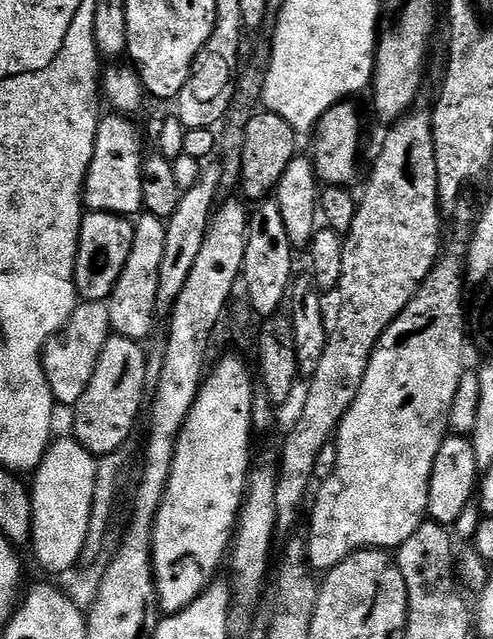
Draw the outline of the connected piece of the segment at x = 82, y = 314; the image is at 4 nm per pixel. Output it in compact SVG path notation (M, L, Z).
M81 301L69 315L67 322L48 339L42 351L42 369L44 380L57 403L61 402L62 405L72 408L80 401L100 354L100 330L107 331L109 326L108 311L101 303Z

